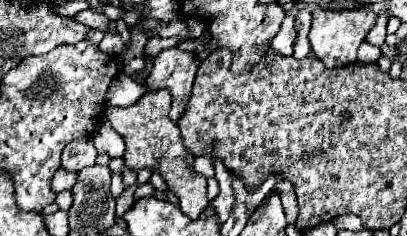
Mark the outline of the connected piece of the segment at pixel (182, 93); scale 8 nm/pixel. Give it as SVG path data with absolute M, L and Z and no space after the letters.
M177 47L163 49L157 55L157 61L145 79L145 89L147 91L159 91L167 89L173 97L173 107L171 107L171 121L177 123L181 119L181 113L185 105L189 103L191 97L191 87L195 79L197 63L191 53L179 51Z

